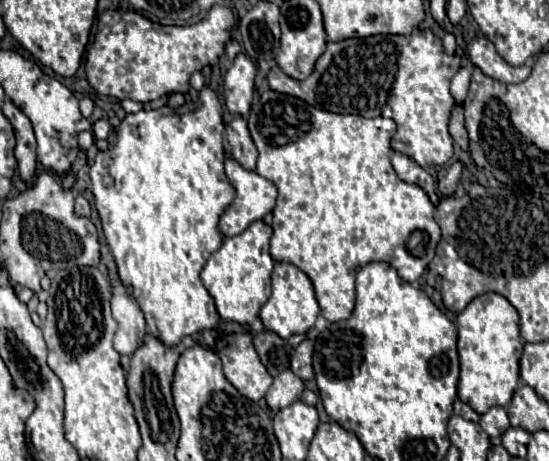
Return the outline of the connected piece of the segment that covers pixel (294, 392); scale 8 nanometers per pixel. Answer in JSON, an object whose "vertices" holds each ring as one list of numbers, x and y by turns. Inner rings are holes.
{"vertices":[[283,370,271,384,265,400,269,404,269,408,273,412,285,408,287,404,293,404,295,400,299,400,301,392,303,392,305,384,301,378,297,378,291,370]]}

